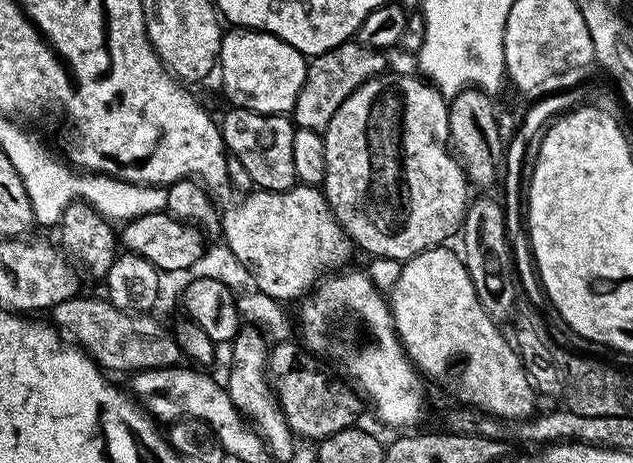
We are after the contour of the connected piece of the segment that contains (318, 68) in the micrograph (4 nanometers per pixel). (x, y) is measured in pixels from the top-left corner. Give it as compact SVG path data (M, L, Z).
M350 40L331 48L322 54L314 54L308 59L305 79L299 88L299 96L291 111L294 127L321 134L331 124L331 116L339 112L339 104L355 92L367 80L386 73L386 55L382 51L364 46L362 42Z

